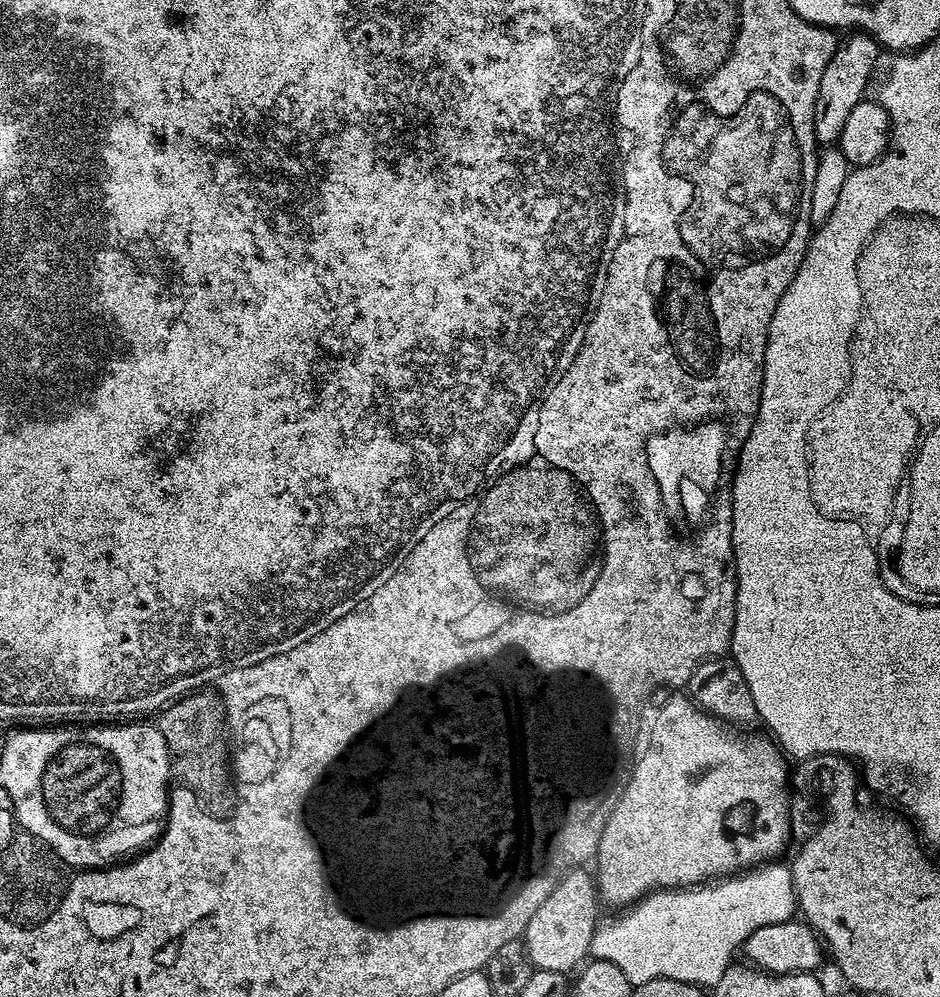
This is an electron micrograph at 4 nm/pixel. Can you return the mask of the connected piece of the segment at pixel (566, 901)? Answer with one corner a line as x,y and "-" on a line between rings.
587,867
571,869
552,888
550,898
534,910
534,918
526,926
522,934
524,949
528,951
528,959
533,969
554,970
565,974
579,969
589,959
592,940
598,931
596,915
602,909
598,899
598,889
593,873

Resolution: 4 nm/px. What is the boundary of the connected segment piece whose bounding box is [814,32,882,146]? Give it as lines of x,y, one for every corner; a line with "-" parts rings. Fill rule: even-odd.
851,33
845,42
844,39
837,47
830,62
823,68
822,79
819,82
818,98
815,99
814,128
817,143
830,146
839,141
842,130
845,129
846,120
859,105
868,82
878,62
881,45
868,33

